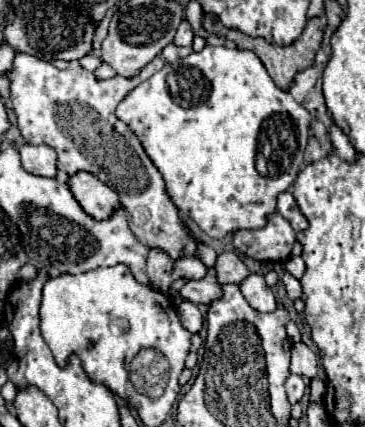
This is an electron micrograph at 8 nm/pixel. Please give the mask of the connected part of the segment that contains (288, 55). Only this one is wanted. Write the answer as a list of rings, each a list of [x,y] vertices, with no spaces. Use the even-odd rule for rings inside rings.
[[[322,16],[322,18],[310,18],[308,24],[306,24],[306,28],[304,28],[304,32],[302,32],[302,36],[300,36],[292,46],[286,46],[286,48],[268,44],[264,38],[250,38],[250,36],[238,32],[238,30],[226,28],[226,26],[222,26],[220,20],[216,20],[216,18],[214,18],[214,34],[222,36],[222,38],[226,38],[226,40],[232,40],[232,42],[234,42],[238,48],[242,48],[242,50],[254,52],[254,54],[262,60],[262,64],[266,66],[266,70],[268,70],[268,74],[272,76],[272,80],[276,82],[276,86],[278,86],[280,90],[288,90],[290,84],[292,84],[292,80],[294,80],[294,76],[296,76],[300,70],[312,66],[312,62],[314,62],[314,54],[316,54],[316,50],[320,48],[322,36],[324,36],[324,16]]]

